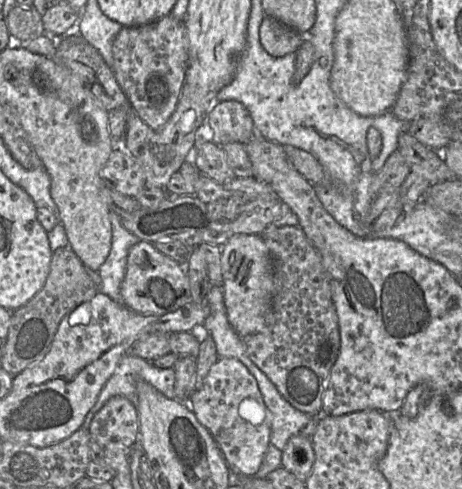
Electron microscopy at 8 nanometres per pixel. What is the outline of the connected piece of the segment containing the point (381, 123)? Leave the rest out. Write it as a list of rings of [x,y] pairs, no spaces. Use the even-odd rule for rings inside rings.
[[[391,110],[374,117],[373,124],[369,125],[368,128],[376,128],[382,139],[380,152],[378,156],[372,160],[372,170],[374,173],[377,173],[387,158],[397,150],[399,135],[406,128],[403,122],[393,115]]]

